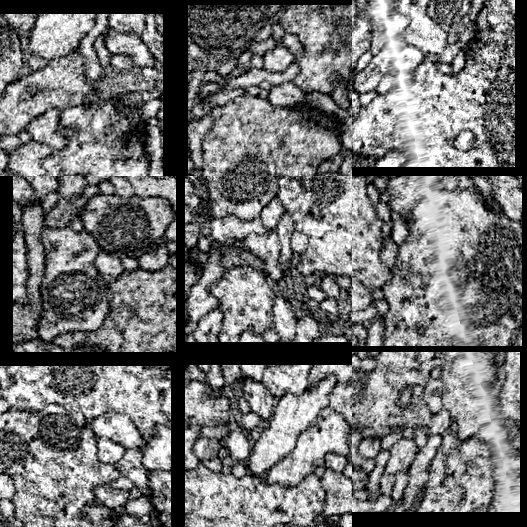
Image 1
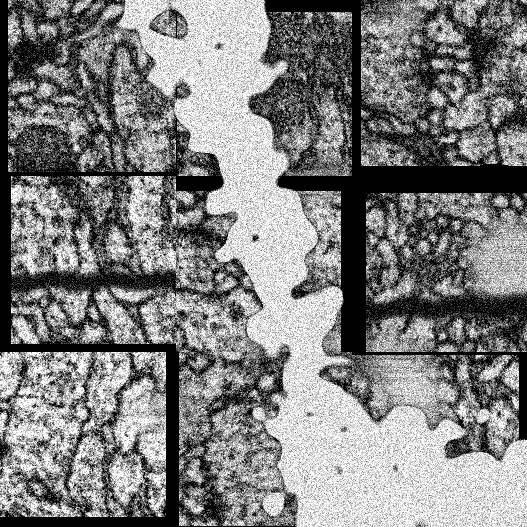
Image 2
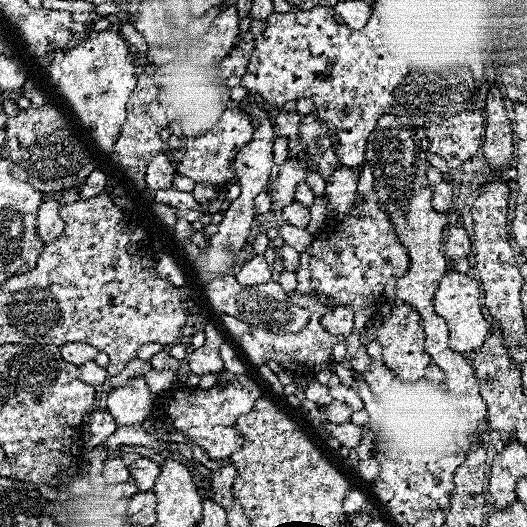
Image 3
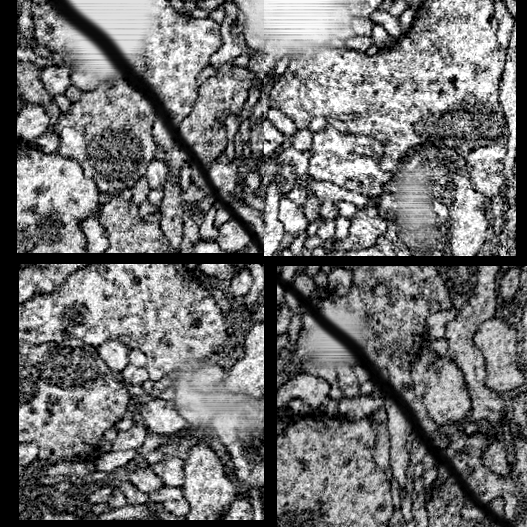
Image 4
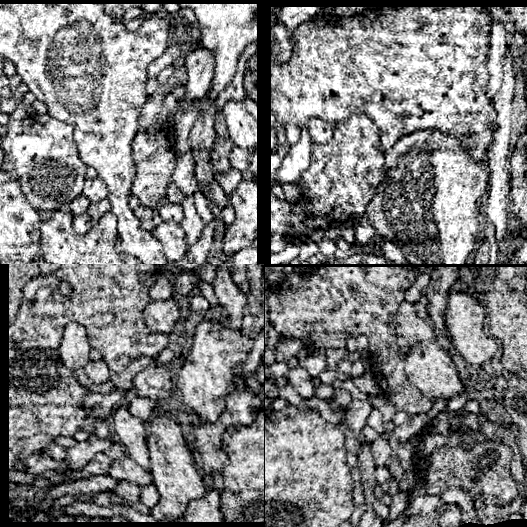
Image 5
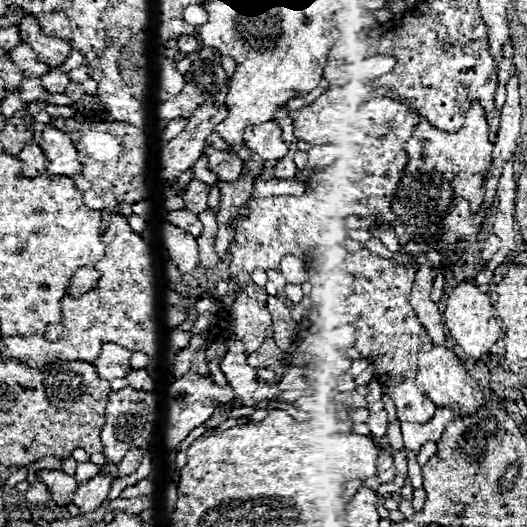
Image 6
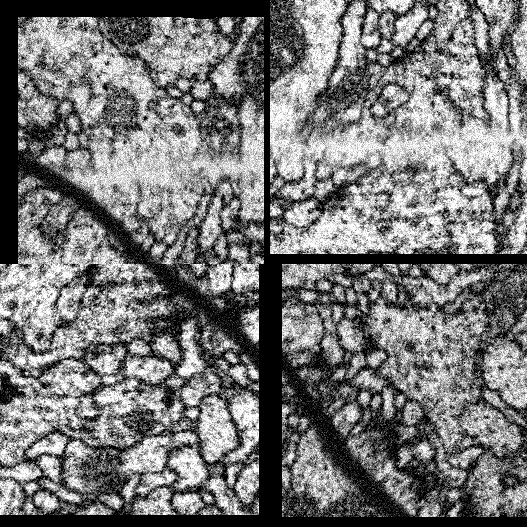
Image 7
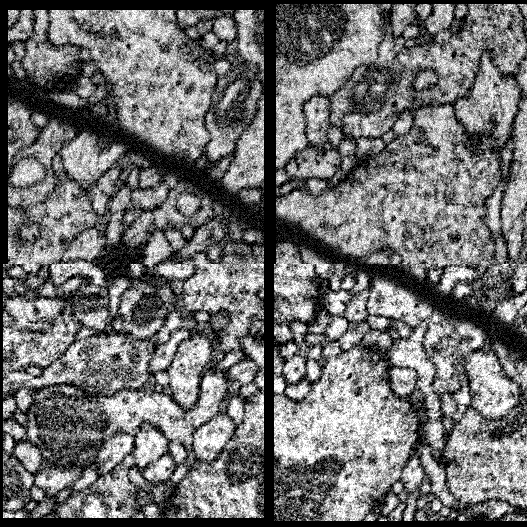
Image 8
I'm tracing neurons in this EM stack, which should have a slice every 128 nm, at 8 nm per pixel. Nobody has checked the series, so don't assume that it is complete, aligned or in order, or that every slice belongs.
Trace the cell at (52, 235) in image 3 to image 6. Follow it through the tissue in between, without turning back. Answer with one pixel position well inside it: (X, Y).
(85, 280)

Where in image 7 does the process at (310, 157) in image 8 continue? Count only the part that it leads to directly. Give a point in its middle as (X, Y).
(298, 192)

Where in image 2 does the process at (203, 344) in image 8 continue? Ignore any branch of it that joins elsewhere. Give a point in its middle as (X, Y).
(525, 160)

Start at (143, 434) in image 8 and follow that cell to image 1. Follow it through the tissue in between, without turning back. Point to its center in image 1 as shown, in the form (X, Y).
(162, 455)

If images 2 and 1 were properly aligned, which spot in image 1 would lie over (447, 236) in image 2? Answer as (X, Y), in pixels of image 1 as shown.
(339, 285)

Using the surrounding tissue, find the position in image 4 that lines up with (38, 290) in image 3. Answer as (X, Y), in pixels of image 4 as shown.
(82, 292)

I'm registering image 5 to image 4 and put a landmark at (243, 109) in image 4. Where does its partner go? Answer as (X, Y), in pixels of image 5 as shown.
(198, 101)

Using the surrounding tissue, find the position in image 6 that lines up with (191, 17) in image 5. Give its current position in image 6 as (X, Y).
(219, 53)

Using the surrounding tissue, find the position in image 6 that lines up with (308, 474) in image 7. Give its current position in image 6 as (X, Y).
(194, 477)

